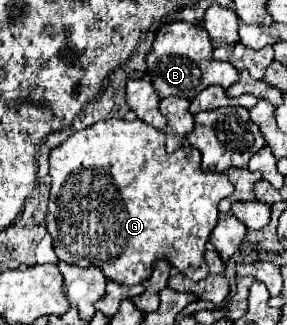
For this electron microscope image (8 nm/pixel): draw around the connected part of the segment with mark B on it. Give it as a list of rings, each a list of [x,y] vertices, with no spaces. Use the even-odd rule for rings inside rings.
[[[170,22],[158,30],[156,42],[146,56],[148,74],[152,74],[152,84],[156,92],[166,96],[184,96],[192,100],[198,96],[206,86],[218,84],[222,88],[232,86],[238,80],[238,70],[230,64],[218,62],[212,56],[214,48],[208,38],[208,32],[202,26],[194,26],[190,22]]]

